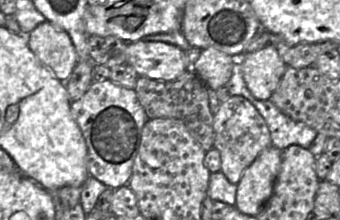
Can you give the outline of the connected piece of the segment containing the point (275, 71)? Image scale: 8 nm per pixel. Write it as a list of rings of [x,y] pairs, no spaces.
[[[272,44],[238,57],[241,60],[243,78],[258,100],[269,100],[278,87],[287,66]]]

